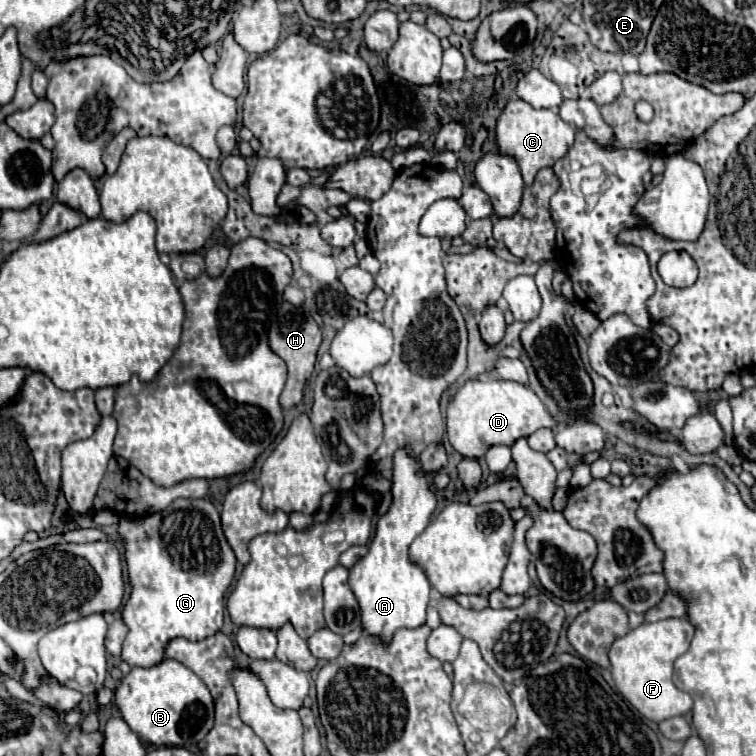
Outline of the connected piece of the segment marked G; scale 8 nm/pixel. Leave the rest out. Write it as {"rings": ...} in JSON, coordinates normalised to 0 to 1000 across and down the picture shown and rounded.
{"rings":[[[231,661],[221,675],[194,683],[187,693],[160,688],[157,704],[168,722],[168,757],[173,767],[173,788],[163,804],[163,820],[171,839],[163,849],[160,870],[171,881],[208,881],[218,873],[221,849],[245,844],[253,849],[271,847],[295,828],[295,791],[311,762],[311,733],[295,709],[287,672],[276,661]]]}

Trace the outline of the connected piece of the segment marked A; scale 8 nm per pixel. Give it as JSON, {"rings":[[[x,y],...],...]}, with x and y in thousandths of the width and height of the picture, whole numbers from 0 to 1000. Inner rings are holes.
{"rings":[[[544,587],[530,590],[520,601],[517,669],[499,690],[485,735],[462,754],[462,775],[475,794],[483,836],[515,847],[528,831],[552,831],[562,825],[570,772],[562,754],[541,738],[541,722],[565,698],[575,672],[578,651],[560,624],[554,606],[546,603]]]}

